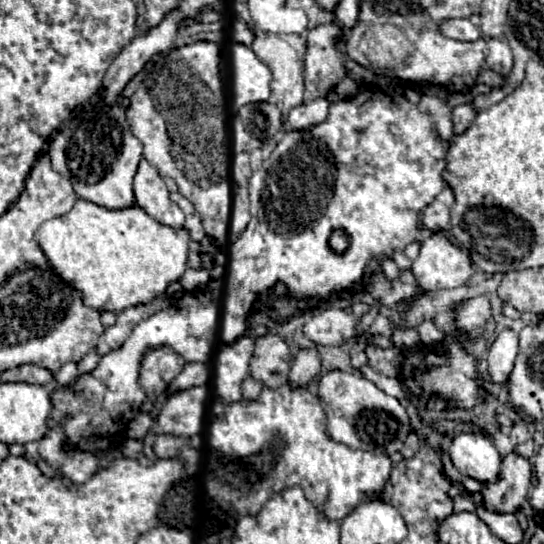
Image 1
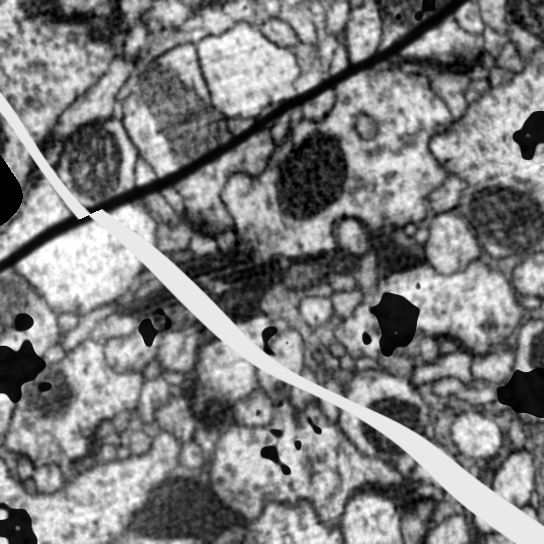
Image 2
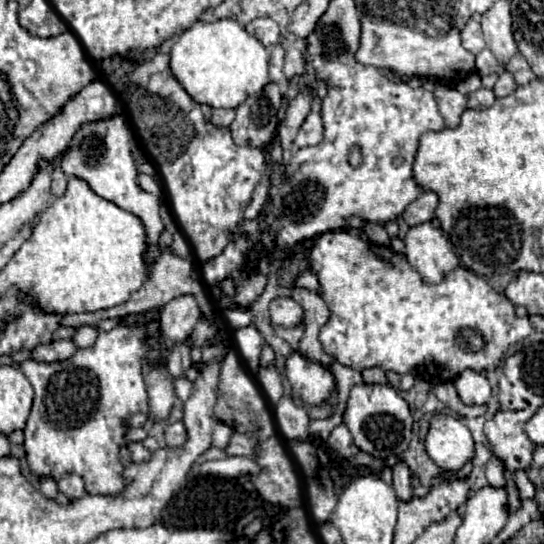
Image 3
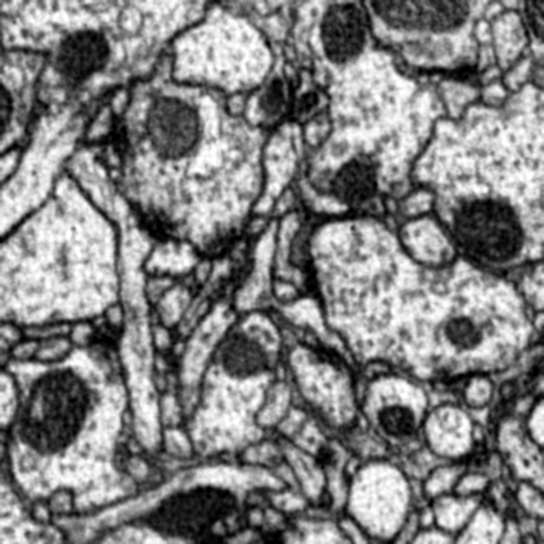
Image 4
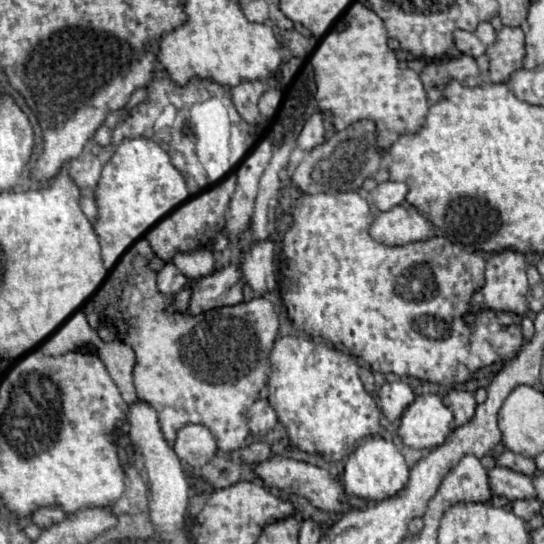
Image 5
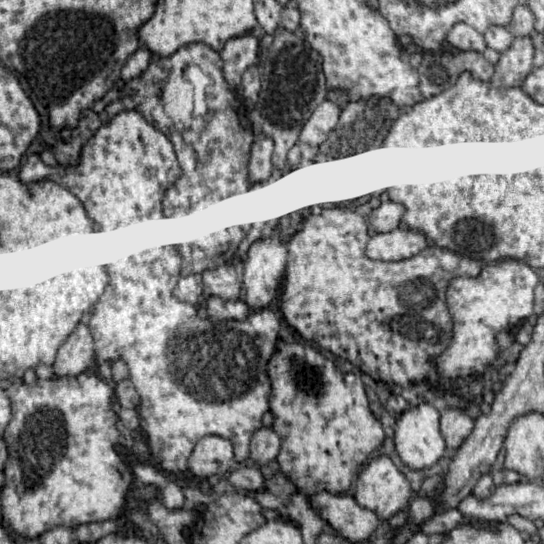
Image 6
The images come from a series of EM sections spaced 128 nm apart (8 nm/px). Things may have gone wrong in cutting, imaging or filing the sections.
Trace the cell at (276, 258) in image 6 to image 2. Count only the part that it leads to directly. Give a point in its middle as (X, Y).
(316, 312)

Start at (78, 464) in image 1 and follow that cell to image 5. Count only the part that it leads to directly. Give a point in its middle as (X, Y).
(49, 515)

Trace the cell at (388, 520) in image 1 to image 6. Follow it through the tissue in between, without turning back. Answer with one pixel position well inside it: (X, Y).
(380, 487)

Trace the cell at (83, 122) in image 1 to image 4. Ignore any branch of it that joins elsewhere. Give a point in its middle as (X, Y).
(135, 348)

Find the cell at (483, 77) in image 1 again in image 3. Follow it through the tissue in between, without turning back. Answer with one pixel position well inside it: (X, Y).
(518, 67)

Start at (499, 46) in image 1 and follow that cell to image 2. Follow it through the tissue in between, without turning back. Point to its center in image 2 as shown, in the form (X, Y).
(495, 42)

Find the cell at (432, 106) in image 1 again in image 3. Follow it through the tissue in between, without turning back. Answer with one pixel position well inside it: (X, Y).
(451, 102)

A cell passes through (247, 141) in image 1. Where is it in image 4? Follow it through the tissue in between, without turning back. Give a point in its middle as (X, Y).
(268, 105)

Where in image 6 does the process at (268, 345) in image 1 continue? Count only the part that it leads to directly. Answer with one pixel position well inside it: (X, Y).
(266, 445)

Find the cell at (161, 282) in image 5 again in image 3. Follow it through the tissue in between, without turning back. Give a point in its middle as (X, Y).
(179, 317)

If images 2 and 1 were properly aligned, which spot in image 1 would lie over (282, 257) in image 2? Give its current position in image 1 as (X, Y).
(270, 270)

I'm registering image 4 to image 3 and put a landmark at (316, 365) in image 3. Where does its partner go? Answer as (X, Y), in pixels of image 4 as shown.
(328, 360)

